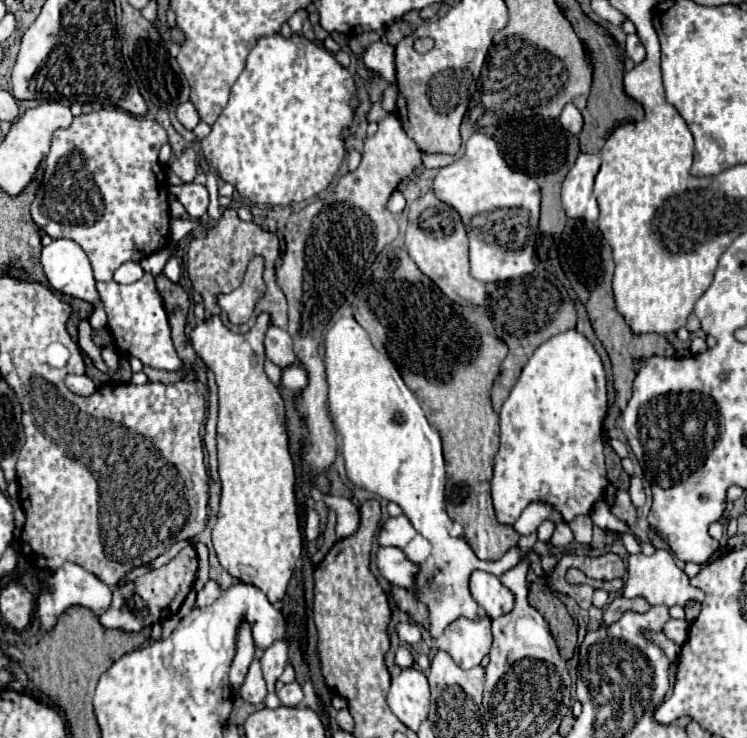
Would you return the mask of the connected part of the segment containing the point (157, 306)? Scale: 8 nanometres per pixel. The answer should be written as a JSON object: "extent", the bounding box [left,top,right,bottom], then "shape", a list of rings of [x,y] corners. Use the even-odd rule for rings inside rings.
{"extent":[96,274,184,372],"shape":[[[144,274],[138,282],[122,286],[114,280],[110,282],[98,282],[96,290],[100,294],[100,302],[108,316],[108,328],[114,338],[118,354],[124,352],[128,356],[138,358],[144,366],[160,368],[168,372],[184,372],[184,362],[178,358],[172,338],[170,338],[170,326],[168,316],[162,306],[162,298],[154,286],[154,276]]]}

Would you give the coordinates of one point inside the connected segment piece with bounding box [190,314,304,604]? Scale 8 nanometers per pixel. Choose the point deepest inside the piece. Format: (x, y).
(258, 534)

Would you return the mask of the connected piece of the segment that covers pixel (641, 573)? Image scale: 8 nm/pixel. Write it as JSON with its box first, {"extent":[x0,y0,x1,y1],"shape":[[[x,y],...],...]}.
{"extent":[622,550,704,606],"shape":[[[656,550],[652,556],[644,556],[644,554],[634,554],[628,558],[628,578],[622,590],[624,598],[636,598],[636,596],[644,596],[650,604],[666,604],[666,606],[684,606],[690,600],[702,602],[704,600],[704,592],[700,588],[690,586],[688,576],[684,574],[684,570],[680,570],[672,558],[672,554],[668,550]]]}

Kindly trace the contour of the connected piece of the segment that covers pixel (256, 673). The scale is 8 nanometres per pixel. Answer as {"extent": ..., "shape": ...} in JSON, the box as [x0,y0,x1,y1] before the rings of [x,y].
{"extent":[240,660,266,704],"shape":[[[254,660],[250,664],[248,676],[244,680],[244,684],[240,686],[240,696],[242,700],[250,702],[250,704],[260,704],[266,696],[266,682],[262,678],[262,670],[260,670],[260,662]]]}

